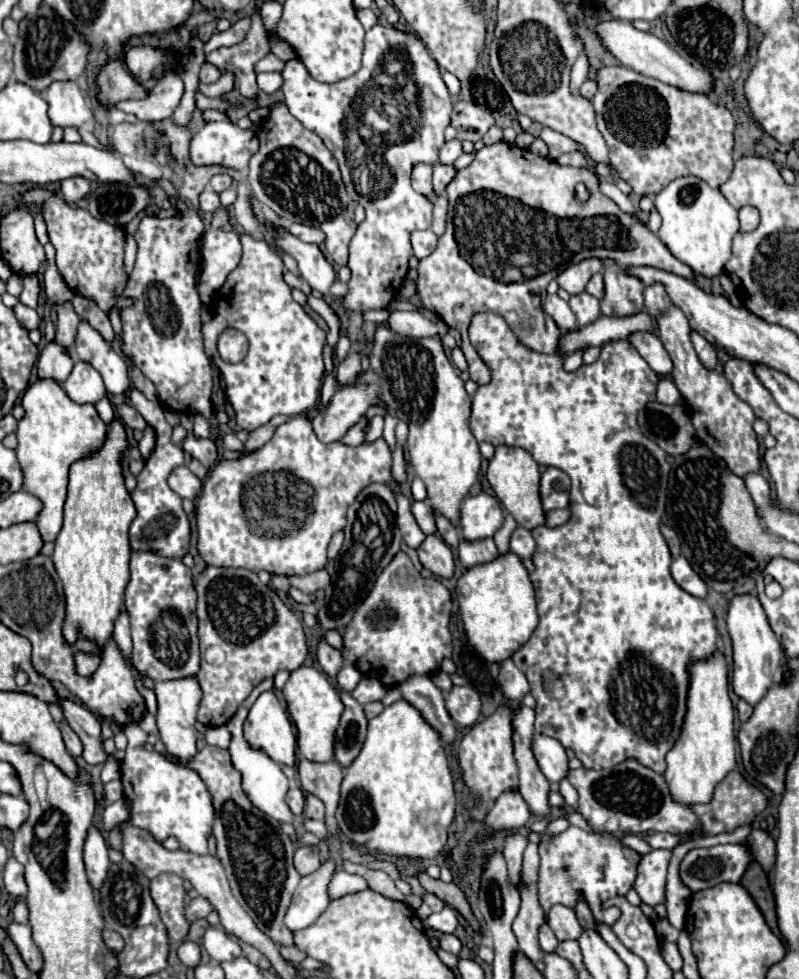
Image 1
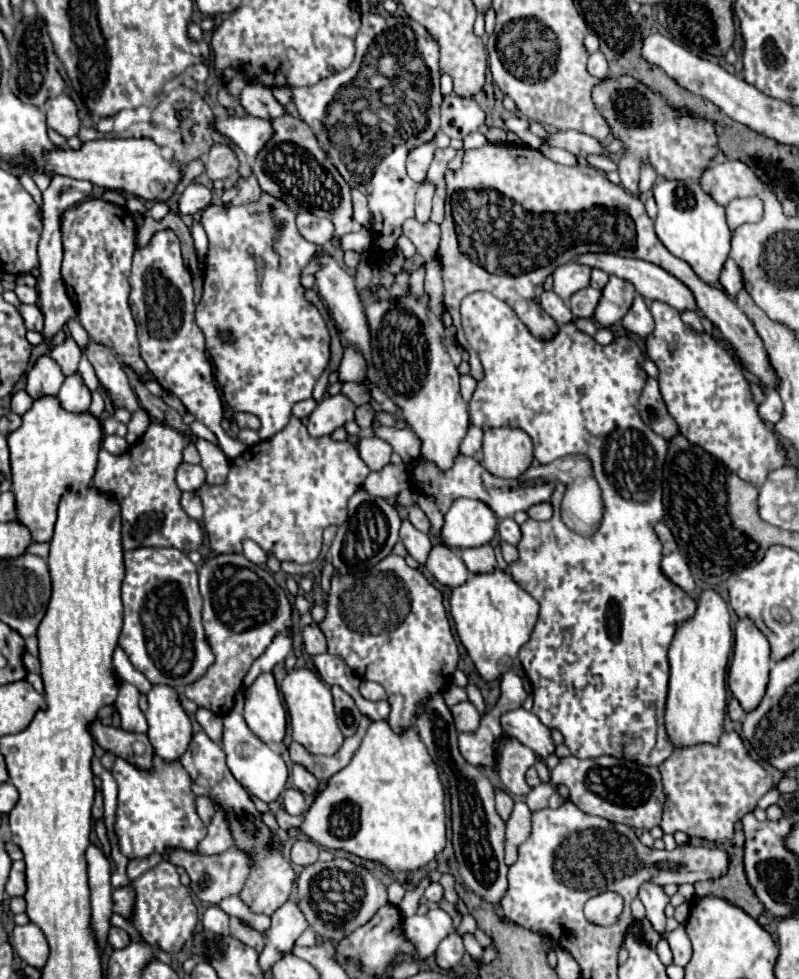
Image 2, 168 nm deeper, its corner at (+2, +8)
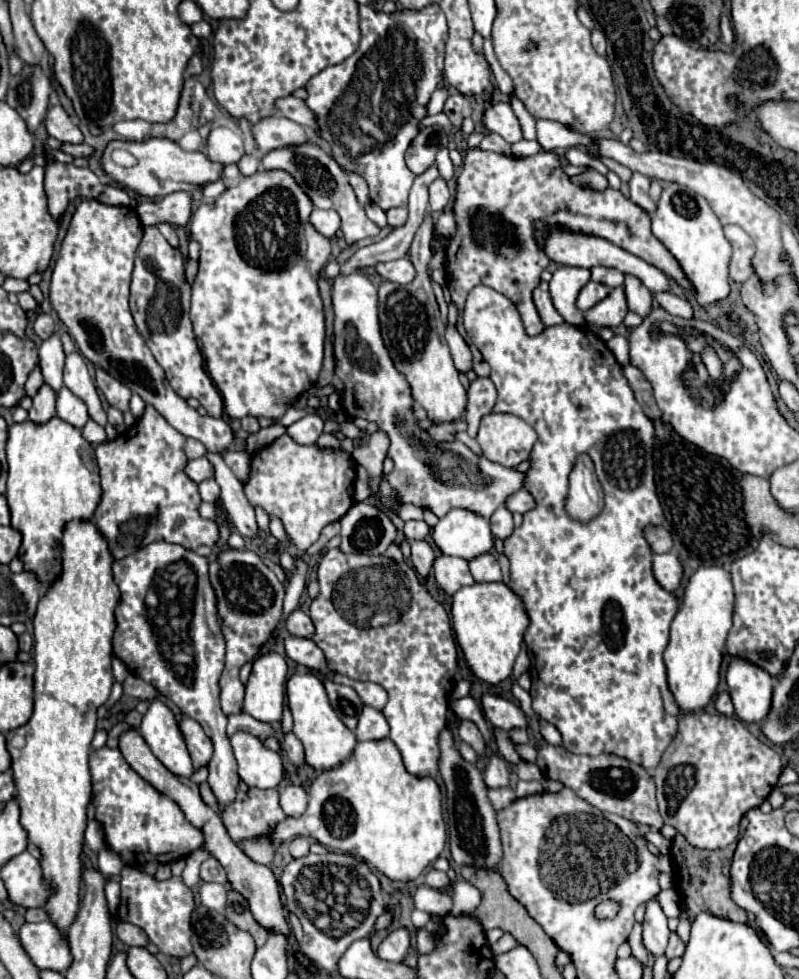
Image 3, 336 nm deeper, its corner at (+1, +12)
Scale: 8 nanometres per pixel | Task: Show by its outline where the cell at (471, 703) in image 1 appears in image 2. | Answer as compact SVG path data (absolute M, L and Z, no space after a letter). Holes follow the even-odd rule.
M461 702L461 704L453 706L451 712L455 718L455 728L459 732L475 732L475 728L479 728L481 716L471 702Z

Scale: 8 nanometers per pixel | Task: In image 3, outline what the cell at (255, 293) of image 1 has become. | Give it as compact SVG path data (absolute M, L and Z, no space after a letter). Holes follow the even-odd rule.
M256 172L254 176L242 178L236 186L230 186L222 196L218 196L214 202L200 204L198 210L192 214L190 234L194 240L200 242L200 270L192 286L192 310L190 320L194 324L194 332L198 334L202 342L202 354L206 358L206 370L210 378L214 380L216 388L220 390L224 398L224 408L228 416L232 418L244 418L244 416L264 416L270 420L280 420L288 406L306 390L310 390L320 374L322 368L322 354L324 354L324 310L322 300L318 294L318 278L310 274L308 262L306 262L306 240L304 240L304 226L302 222L308 222L308 216L312 212L312 202L304 192L300 192L300 186L288 176L286 172Z

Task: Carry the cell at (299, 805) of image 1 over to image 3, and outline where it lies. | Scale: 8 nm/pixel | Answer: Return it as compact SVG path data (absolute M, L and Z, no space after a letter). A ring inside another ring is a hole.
M288 784L280 792L280 806L286 812L286 816L300 816L300 814L304 814L304 810L308 806L306 790L302 786Z

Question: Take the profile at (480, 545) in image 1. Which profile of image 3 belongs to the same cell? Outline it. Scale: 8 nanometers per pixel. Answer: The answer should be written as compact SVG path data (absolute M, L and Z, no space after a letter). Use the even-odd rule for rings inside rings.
M490 552L472 558L468 564L470 564L470 572L476 582L500 582L502 580L500 566L498 566L494 554L490 554Z

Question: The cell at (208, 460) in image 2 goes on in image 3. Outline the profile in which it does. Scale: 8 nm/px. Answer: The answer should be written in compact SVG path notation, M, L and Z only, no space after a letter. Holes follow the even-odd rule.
M206 452L206 458L210 460L210 464L214 466L214 480L220 486L220 506L228 512L228 516L234 522L234 528L244 536L244 538L252 538L256 536L258 524L254 518L254 508L248 504L244 490L242 490L242 482L232 474L232 470L226 466L226 462L222 460L220 454L214 452Z

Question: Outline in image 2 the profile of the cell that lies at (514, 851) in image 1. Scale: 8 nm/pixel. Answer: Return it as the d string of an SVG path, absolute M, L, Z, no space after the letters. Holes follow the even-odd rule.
M495 788L495 808L503 820L507 820L513 810L513 798L501 788Z

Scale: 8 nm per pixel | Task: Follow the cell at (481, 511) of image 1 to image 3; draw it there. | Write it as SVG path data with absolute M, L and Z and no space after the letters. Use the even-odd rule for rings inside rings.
M452 508L444 518L440 518L432 528L432 536L442 554L460 556L464 560L490 552L494 546L490 522L464 508Z

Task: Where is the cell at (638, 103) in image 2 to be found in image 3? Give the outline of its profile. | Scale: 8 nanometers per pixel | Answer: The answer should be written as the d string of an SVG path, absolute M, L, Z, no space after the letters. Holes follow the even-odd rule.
M634 172L632 178L630 178L630 182L628 182L628 186L630 186L630 200L636 202L638 206L642 206L648 214L652 214L652 212L656 210L656 204L654 204L654 202L650 200L650 196L648 196L650 178L644 176L644 174Z

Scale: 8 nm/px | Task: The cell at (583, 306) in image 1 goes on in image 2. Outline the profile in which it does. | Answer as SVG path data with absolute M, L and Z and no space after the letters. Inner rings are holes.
M583 288L579 292L575 292L571 298L569 298L569 308L573 312L573 316L581 316L581 318L591 318L597 304L601 300L601 290L597 288Z

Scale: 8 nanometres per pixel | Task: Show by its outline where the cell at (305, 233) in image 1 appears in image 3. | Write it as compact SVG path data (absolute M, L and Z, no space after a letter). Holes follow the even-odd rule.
M312 210L310 214L310 224L326 238L332 238L336 234L336 230L340 228L340 216L336 216L336 212L332 210Z

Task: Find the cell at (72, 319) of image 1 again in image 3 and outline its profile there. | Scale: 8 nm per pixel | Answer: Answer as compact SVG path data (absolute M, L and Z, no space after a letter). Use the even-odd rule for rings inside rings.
M70 352L66 354L66 364L64 364L64 384L86 402L88 414L92 420L96 420L100 426L106 426L107 414L102 410L94 380L86 368L86 362L80 352Z

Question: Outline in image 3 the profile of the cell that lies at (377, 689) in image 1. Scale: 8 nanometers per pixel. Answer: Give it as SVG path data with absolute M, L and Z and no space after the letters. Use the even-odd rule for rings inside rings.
M338 673L333 675L333 680L336 683L347 684L354 688L354 690L358 692L360 700L362 700L364 704L368 704L368 706L374 706L376 710L382 710L384 704L388 702L388 694L386 694L386 690L384 690L380 684L352 680Z

